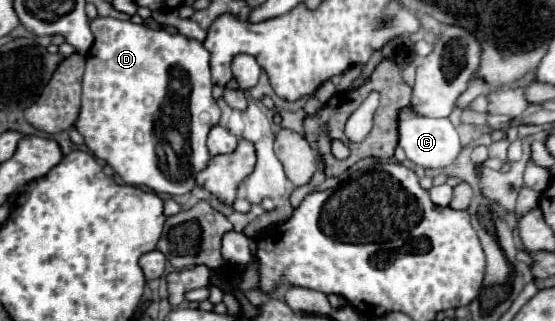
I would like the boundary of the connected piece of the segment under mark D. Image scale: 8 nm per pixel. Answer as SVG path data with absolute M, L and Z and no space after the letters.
M94 18L90 22L92 34L94 34L94 44L86 54L86 72L84 72L84 80L82 80L82 110L80 110L80 118L76 122L76 130L84 136L84 144L92 150L92 154L100 160L104 160L108 166L114 168L114 172L130 186L144 186L156 194L170 194L170 196L178 196L178 194L186 194L196 186L196 176L198 172L202 172L208 162L210 162L210 154L206 148L206 136L210 132L212 126L218 124L220 120L220 108L216 104L216 100L212 98L212 82L210 82L210 54L208 50L202 46L202 42L186 38L184 34L176 32L170 34L166 30L150 30L144 24L134 24L132 20L118 20L118 18Z

